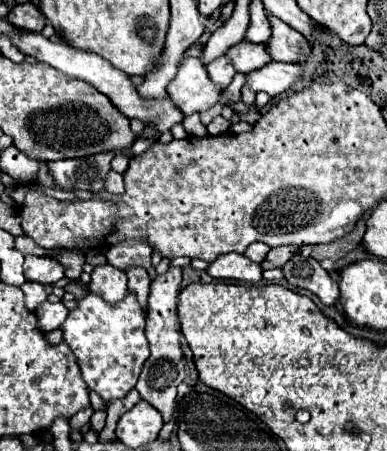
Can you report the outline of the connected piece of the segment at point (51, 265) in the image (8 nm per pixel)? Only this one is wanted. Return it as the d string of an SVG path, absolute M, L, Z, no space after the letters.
M26 255L24 275L26 275L28 281L50 285L50 283L56 283L56 281L60 281L64 277L64 267L60 265L60 261L50 259L50 257Z

